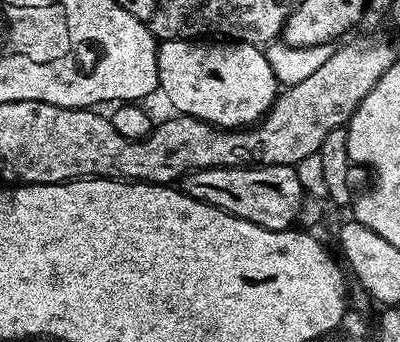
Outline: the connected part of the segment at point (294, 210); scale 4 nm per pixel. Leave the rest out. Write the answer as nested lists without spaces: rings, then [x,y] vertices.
[[[288,164],[287,166],[263,166],[262,168],[204,168],[198,172],[191,172],[183,180],[183,191],[191,198],[201,200],[204,204],[215,206],[224,212],[230,212],[232,216],[243,218],[247,222],[255,222],[255,226],[263,226],[267,230],[275,230],[276,232],[283,232],[292,229],[298,223],[298,216],[300,215],[301,203],[305,200],[307,192],[301,189],[301,176],[294,165]]]

